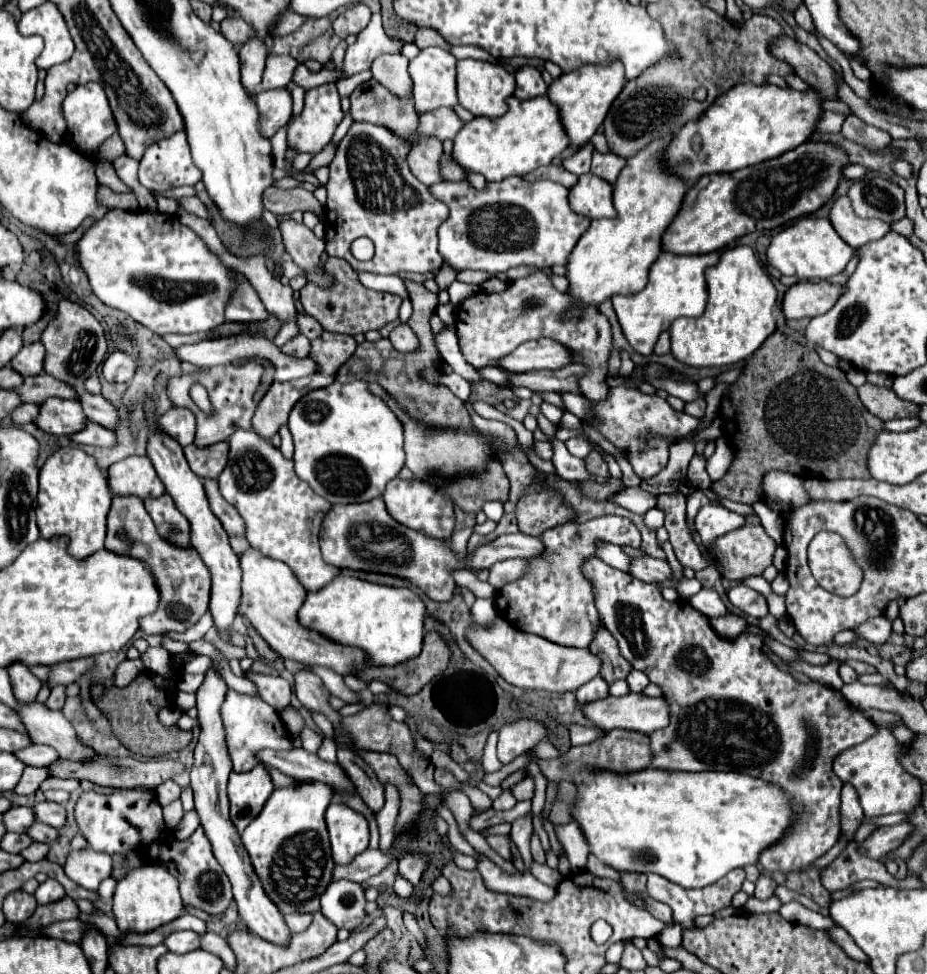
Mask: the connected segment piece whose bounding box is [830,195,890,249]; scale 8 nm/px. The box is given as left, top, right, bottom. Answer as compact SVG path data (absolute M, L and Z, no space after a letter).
M848 195L834 199L834 205L830 209L830 223L852 249L862 247L868 241L876 241L890 231L890 225L886 225L884 221L858 217L850 205Z

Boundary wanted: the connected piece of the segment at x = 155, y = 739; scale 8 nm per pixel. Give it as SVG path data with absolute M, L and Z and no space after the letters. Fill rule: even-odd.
M188 653L188 655L172 655L172 675L170 677L162 677L162 675L156 675L152 671L146 671L142 673L132 685L120 689L120 687L102 687L102 685L94 685L92 689L92 695L96 697L96 703L98 707L102 707L106 713L108 713L108 719L110 719L110 725L112 725L112 731L114 735L120 739L120 743L124 747L128 747L132 753L136 755L142 755L142 757L160 757L160 755L168 755L172 751L182 751L190 739L192 739L192 733L190 731L182 731L178 727L164 727L160 725L158 721L158 709L162 707L162 699L172 699L172 693L174 693L174 687L180 679L180 671L176 665L184 665L194 653ZM114 699L124 699L122 703L116 703L116 709L114 709Z

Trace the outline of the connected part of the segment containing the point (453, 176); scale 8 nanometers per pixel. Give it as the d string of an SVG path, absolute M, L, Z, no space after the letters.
M442 153L442 165L440 165L440 173L442 173L444 181L446 181L446 179L448 179L448 181L468 181L466 171L464 171L460 165L456 165L454 161L450 161L450 159L452 159L450 155Z

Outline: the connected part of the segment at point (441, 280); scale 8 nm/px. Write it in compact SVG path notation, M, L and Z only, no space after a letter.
M442 267L442 269L438 271L438 275L436 275L436 283L438 283L440 289L448 289L448 285L450 285L454 279L456 279L454 269L446 269L446 267Z

